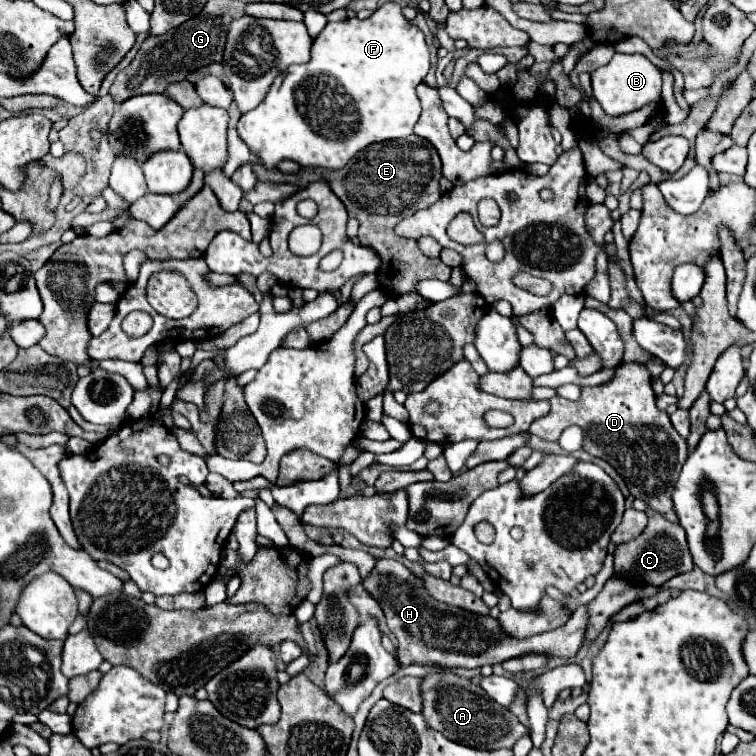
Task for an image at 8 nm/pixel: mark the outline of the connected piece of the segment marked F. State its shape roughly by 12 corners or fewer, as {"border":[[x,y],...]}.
{"border":[[327,23],[237,131],[267,169],[341,169],[421,115],[423,31]]}

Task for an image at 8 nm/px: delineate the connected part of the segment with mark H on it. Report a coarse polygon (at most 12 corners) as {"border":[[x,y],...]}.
{"border":[[395,559],[363,585],[403,667],[473,669],[545,651],[571,659],[585,605],[555,631],[513,639],[491,615],[431,599]]}

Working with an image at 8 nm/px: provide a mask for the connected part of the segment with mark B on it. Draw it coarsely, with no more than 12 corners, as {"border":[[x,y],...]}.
{"border":[[615,53],[591,73],[607,115],[661,99],[661,73],[643,55]]}

